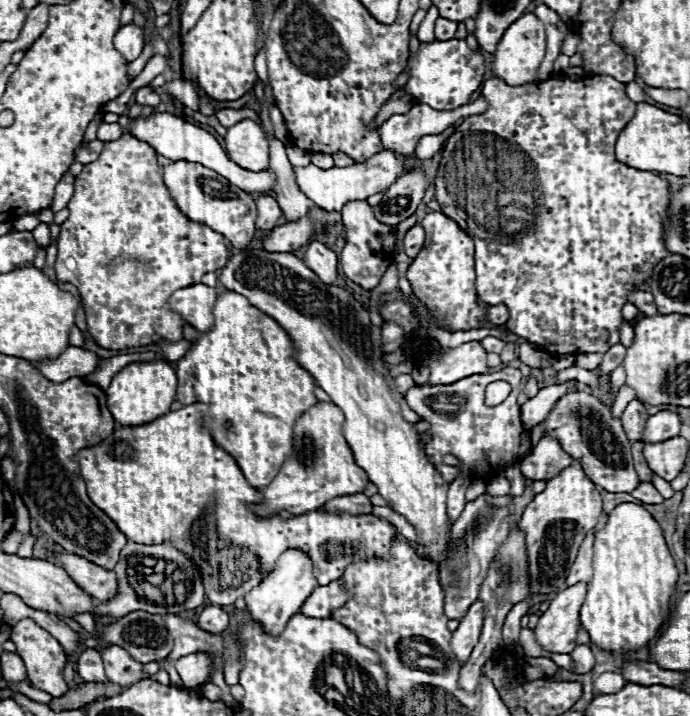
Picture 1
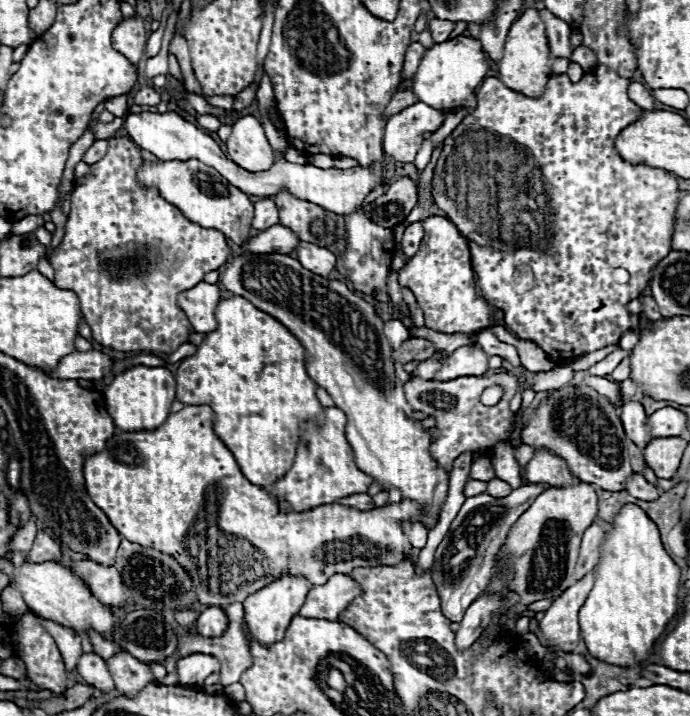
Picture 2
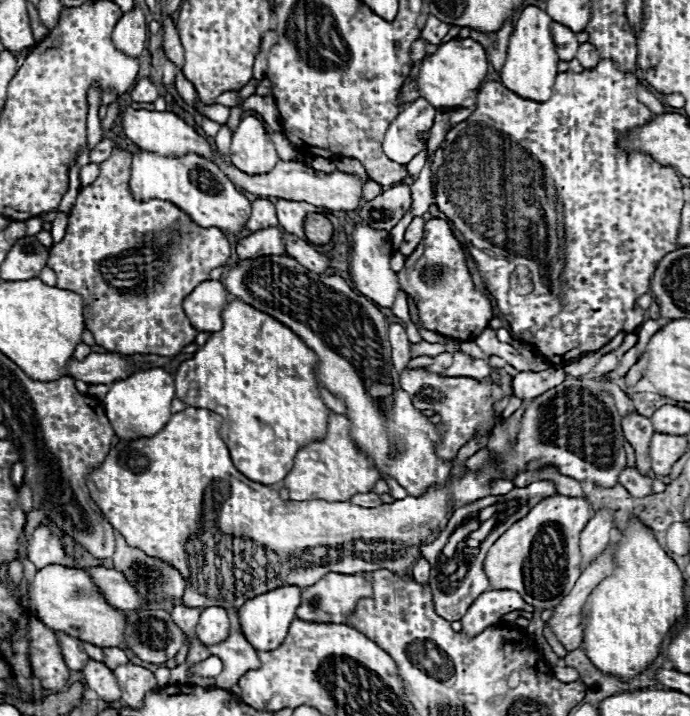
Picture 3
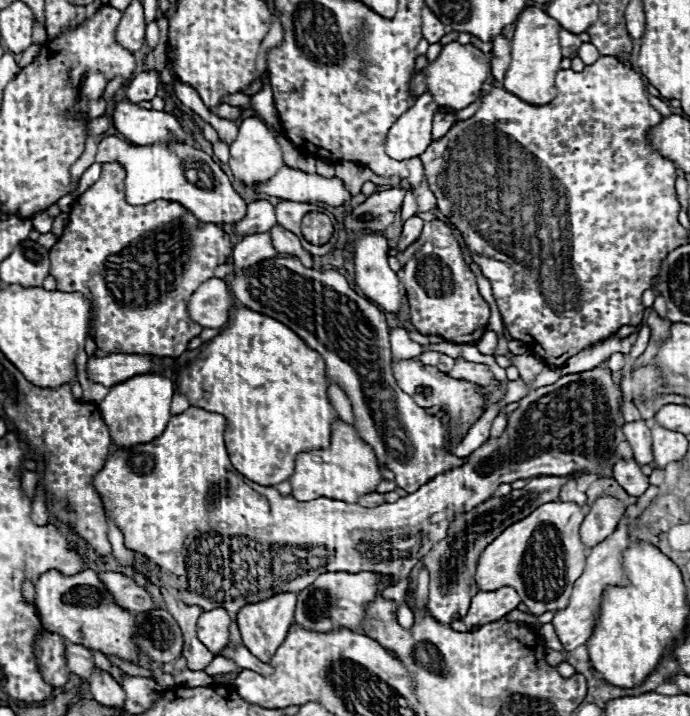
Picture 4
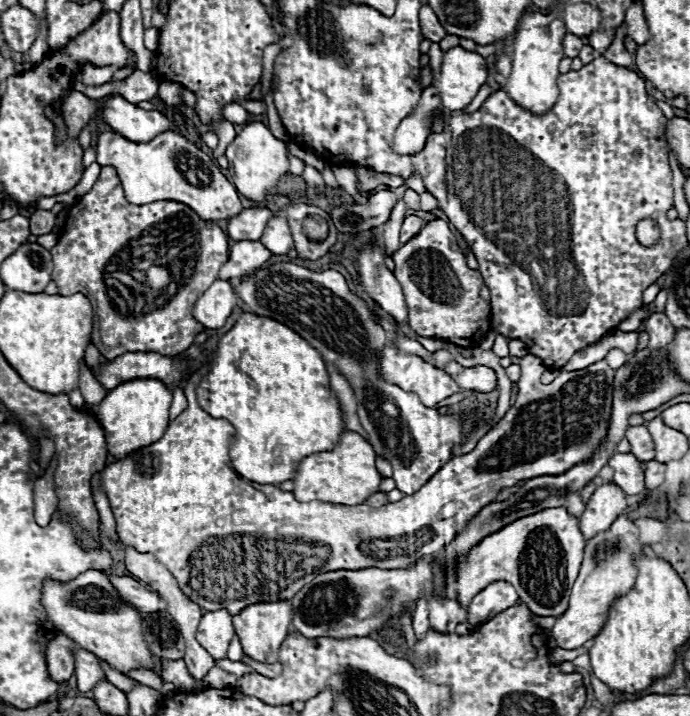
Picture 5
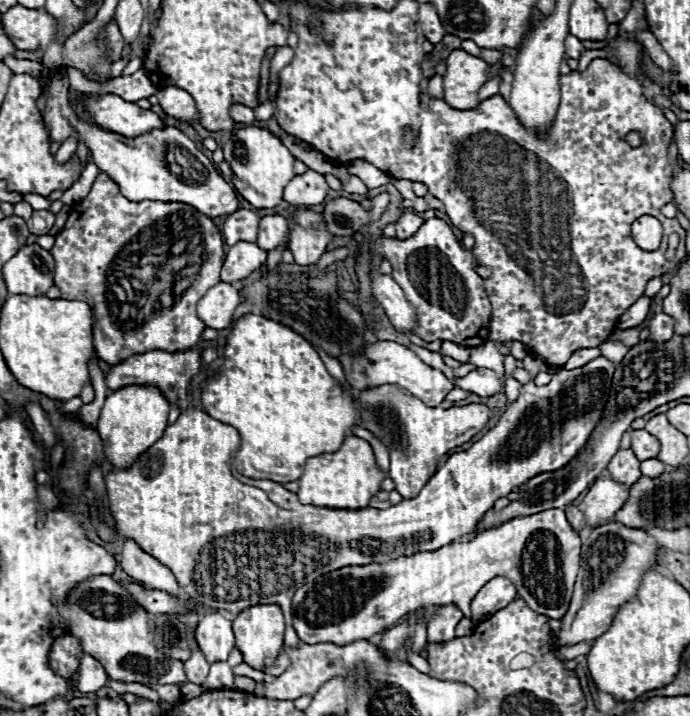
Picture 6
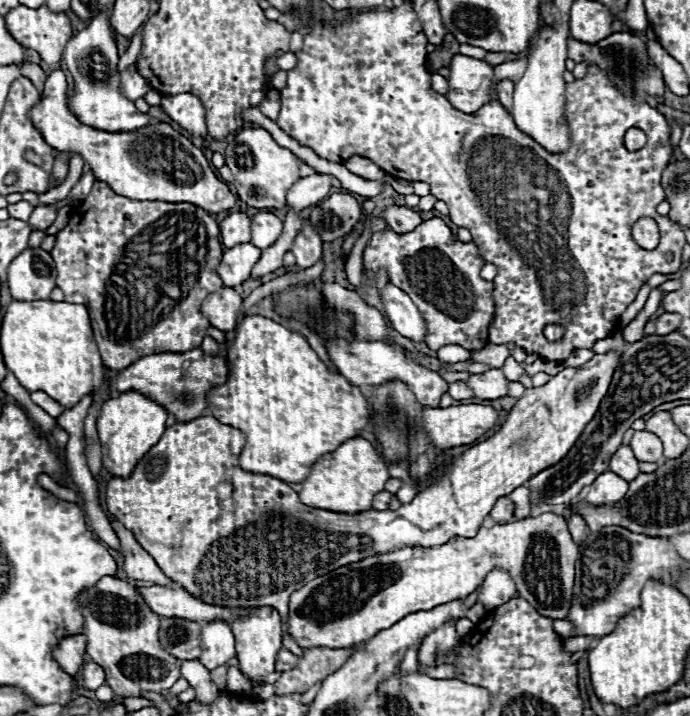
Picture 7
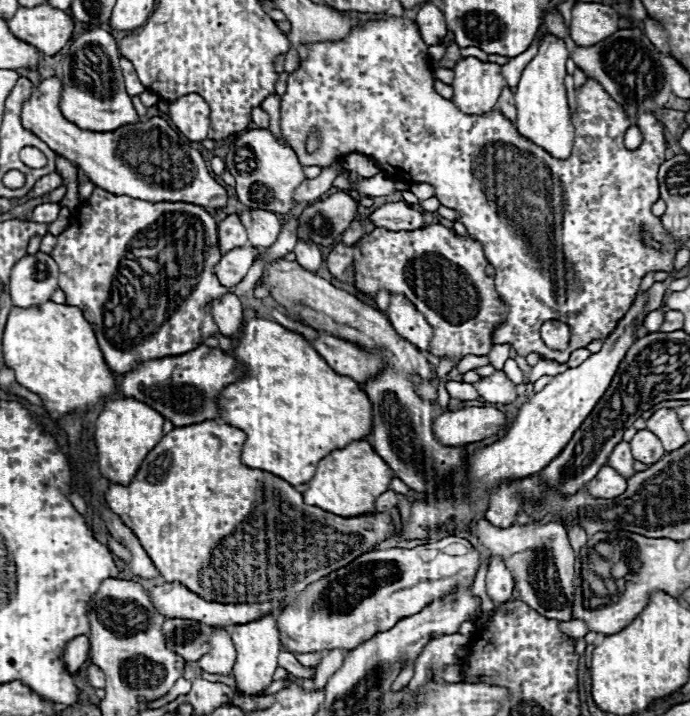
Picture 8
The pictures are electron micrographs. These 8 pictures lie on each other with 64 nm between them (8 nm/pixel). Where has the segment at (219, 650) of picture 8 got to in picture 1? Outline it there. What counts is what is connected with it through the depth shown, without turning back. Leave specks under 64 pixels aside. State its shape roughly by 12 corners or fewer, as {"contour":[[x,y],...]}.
{"contour":[[206,606],[198,626],[210,634],[228,628],[230,614],[222,606]]}

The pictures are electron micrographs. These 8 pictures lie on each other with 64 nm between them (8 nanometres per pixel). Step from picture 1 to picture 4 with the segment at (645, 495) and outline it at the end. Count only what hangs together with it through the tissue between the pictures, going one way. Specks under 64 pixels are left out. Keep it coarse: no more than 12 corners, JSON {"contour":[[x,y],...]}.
{"contour":[[634,460],[614,466],[614,480],[630,494],[642,496],[650,486]]}

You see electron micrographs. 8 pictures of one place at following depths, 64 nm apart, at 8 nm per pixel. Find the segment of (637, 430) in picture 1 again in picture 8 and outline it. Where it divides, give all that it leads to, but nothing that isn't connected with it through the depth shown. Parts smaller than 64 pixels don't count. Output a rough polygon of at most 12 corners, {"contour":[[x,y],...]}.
{"contour":[[650,430],[632,438],[634,458],[654,464],[664,456],[662,442]]}

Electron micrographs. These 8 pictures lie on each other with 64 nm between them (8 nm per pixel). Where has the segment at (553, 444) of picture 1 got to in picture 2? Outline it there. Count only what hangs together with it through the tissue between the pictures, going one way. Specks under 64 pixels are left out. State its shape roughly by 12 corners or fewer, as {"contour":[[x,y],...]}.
{"contour":[[546,448],[526,464],[530,482],[566,486],[568,464]]}

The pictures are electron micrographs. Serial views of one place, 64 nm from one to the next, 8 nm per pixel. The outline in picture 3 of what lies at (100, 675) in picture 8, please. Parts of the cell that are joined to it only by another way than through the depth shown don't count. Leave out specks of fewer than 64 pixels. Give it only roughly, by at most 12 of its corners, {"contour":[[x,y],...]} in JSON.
{"contour":[[56,630],[70,670],[82,670],[88,654],[78,638]]}

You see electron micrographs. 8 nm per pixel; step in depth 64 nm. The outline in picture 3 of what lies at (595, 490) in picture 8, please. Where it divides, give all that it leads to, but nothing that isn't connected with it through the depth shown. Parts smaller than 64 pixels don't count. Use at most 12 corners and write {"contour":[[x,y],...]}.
{"contour":[[598,510],[580,536],[582,570],[610,542],[614,518]]}

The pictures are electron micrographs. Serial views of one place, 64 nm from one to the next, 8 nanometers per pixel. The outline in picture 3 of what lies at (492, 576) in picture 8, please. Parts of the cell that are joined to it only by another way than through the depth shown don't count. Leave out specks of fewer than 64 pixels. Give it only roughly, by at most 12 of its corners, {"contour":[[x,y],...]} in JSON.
{"contour":[[486,590],[464,614],[474,638],[512,610],[533,612],[514,590]]}

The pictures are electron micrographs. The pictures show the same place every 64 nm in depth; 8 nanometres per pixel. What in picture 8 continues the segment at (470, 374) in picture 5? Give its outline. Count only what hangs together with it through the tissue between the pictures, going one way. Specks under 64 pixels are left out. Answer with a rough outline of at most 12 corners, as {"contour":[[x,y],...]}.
{"contour":[[502,370],[474,382],[486,402],[508,404],[516,398],[514,384]]}

